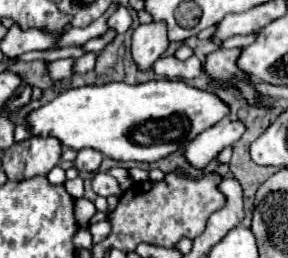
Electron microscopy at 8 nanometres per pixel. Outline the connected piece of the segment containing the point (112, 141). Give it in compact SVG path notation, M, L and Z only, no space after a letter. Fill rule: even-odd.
M152 80L136 86L110 82L102 86L70 88L58 94L52 102L32 110L26 116L26 126L32 136L54 136L62 146L76 152L94 148L120 162L156 162L186 146L196 134L220 122L226 114L228 106L218 96L180 80ZM136 132L146 136L144 144L132 140Z

